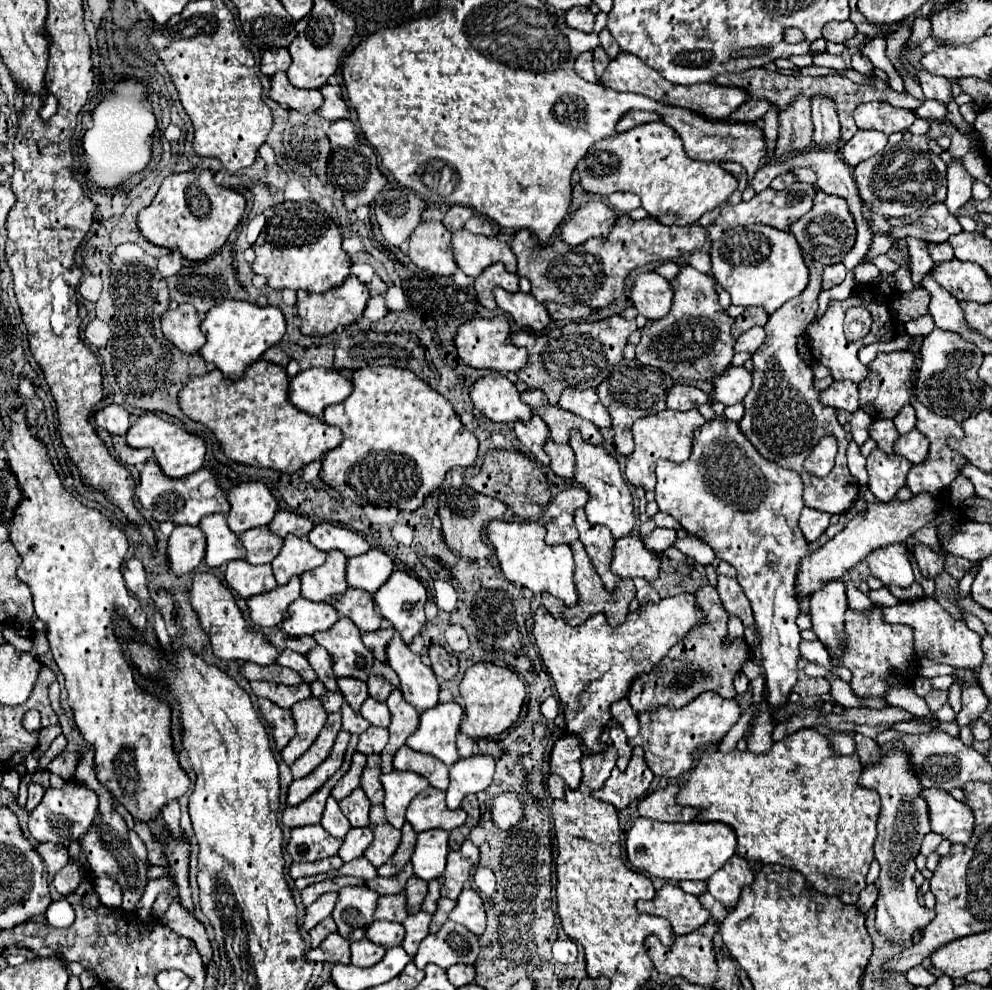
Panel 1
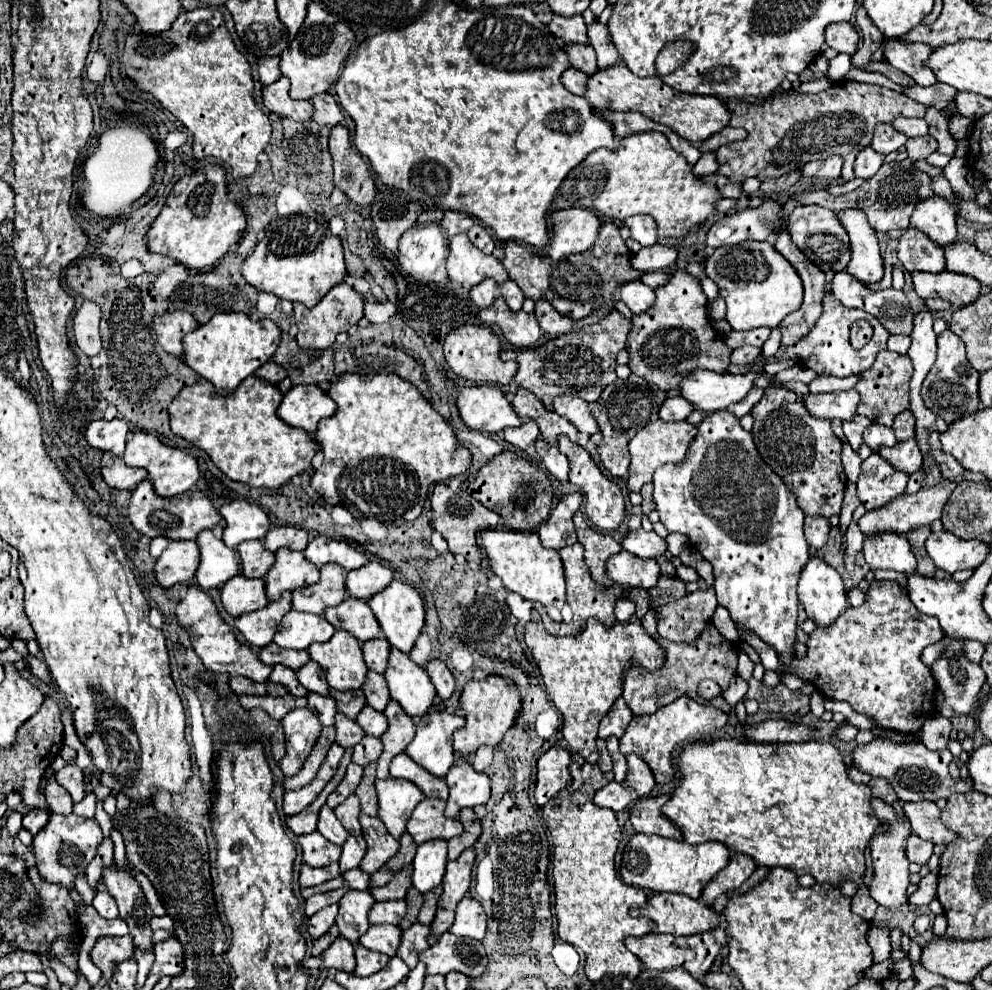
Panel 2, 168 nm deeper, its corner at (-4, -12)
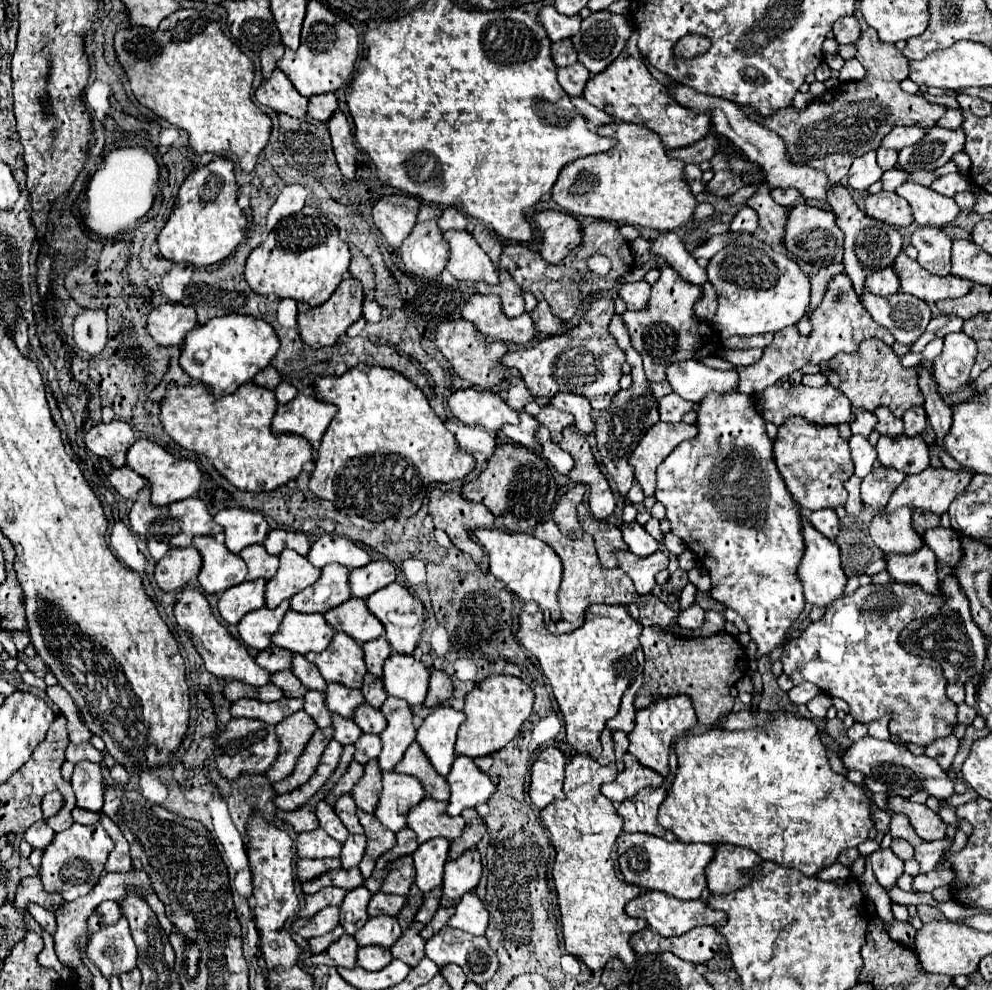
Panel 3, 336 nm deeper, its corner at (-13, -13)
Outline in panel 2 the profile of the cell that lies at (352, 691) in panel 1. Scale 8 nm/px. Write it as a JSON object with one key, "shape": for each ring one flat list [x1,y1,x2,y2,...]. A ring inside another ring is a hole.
{"shape":[[329,690,329,696,337,702,337,710,351,720,355,720,357,712,361,712,361,706,365,706,365,694,361,690]]}

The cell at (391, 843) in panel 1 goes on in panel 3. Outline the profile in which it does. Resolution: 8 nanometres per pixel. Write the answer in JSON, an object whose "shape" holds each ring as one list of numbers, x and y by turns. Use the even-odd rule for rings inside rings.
{"shape":[[358,811,358,819,362,823,362,827,366,829,366,837,368,837,368,847,366,847,366,855,360,861,360,871,362,875,368,879,370,873,374,871,374,865,378,861,378,857,382,857,382,853,386,853,386,849,394,847,394,833,388,831,374,815,366,813,366,811]]}

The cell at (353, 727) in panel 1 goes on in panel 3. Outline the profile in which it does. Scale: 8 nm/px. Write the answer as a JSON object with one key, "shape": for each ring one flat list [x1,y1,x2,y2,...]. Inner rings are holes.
{"shape":[[334,715,332,719,334,719,334,739,340,745,348,745,348,743,358,741,358,737,362,735,362,729,352,719,338,717,338,715]]}

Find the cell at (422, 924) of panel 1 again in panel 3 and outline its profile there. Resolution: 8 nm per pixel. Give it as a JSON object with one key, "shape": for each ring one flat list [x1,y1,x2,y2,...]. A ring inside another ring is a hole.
{"shape":[[414,921,404,933,402,937,390,947,392,955,400,961,404,961,410,967,416,967,422,959,424,959,424,945,426,941,420,937,420,931,424,929,422,923]]}

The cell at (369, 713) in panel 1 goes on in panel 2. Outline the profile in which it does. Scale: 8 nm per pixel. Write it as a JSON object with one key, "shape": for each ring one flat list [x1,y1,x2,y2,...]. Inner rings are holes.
{"shape":[[365,706,365,708,359,712,359,716,357,716,355,722,357,722,357,724,363,728,363,732,369,734,369,736,381,736,381,734,385,732,385,728,389,726,387,720,385,720,385,714,383,714,383,712,377,712,377,710,369,708,369,706]]}

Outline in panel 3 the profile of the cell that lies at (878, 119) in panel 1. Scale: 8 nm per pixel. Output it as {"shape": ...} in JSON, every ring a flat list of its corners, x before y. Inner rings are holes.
{"shape":[[880,147,876,153,878,153,878,165,880,165,884,171,892,169,892,167,896,165,896,161,898,161,898,151,894,151,894,149]]}

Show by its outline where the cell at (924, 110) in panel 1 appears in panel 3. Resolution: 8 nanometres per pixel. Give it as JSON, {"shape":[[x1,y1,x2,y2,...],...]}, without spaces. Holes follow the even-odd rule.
{"shape":[[910,125,910,127,894,127,884,139,882,139,882,145,888,147,888,149,904,149,908,145,916,145,924,135,926,135,928,129,918,129,916,125]]}

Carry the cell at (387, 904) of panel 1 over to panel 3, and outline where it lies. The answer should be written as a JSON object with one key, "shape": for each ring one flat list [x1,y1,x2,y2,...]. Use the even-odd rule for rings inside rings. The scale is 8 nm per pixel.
{"shape":[[376,893,368,905,368,915,378,917,378,915,390,915,396,917,398,911,406,905,406,897,402,895,386,895,386,893]]}

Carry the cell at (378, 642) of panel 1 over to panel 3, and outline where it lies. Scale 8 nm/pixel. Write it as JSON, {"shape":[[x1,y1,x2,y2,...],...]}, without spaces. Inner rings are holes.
{"shape":[[380,637,380,639,364,643,362,647,364,647,364,661,366,661,368,671,372,675,376,675,376,677,382,677,382,665,390,657,390,653,392,653,390,643,384,637]]}

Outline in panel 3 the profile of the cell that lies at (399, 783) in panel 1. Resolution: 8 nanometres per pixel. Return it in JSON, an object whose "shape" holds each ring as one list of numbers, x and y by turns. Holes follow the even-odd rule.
{"shape":[[386,771,382,775,382,781,384,789,374,815,386,829,398,833,398,829,408,827,406,825,408,811,414,805,418,805,426,797,426,793,416,777,400,775,396,771]]}

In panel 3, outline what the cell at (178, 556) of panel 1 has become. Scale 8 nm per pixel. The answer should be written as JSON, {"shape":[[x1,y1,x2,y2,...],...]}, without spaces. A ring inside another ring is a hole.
{"shape":[[170,547,168,553,156,565,156,573,154,573,156,583,162,591,182,589,198,577,200,565,202,565,202,557,198,557,198,549]]}

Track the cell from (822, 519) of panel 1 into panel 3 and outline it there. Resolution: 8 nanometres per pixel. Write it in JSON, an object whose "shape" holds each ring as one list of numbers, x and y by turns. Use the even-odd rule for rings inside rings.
{"shape":[[822,509,822,511,812,511,810,513,810,523,816,531,820,531,828,539,836,539,838,535,838,517,836,511,832,509]]}

